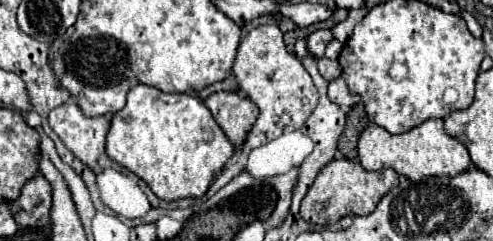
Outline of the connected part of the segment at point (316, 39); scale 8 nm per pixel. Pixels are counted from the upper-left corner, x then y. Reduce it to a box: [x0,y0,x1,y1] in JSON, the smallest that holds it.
[306,29,332,57]

